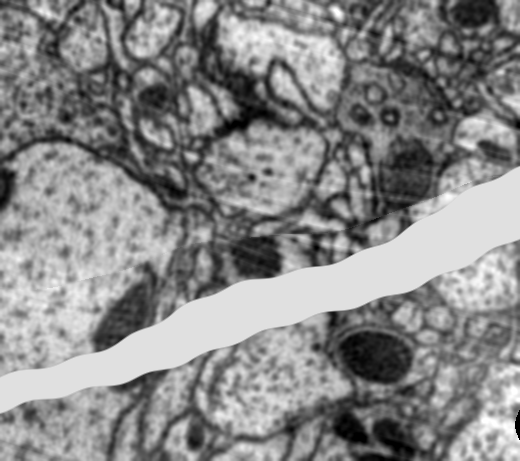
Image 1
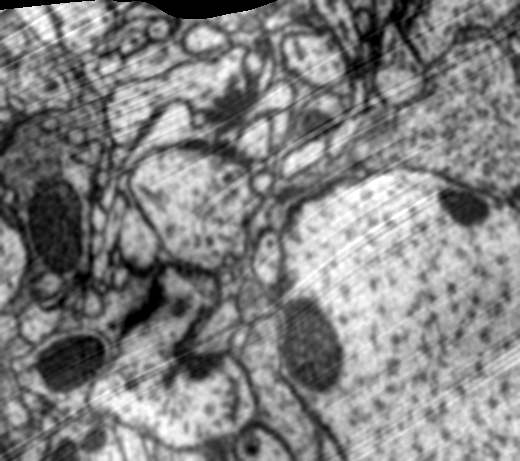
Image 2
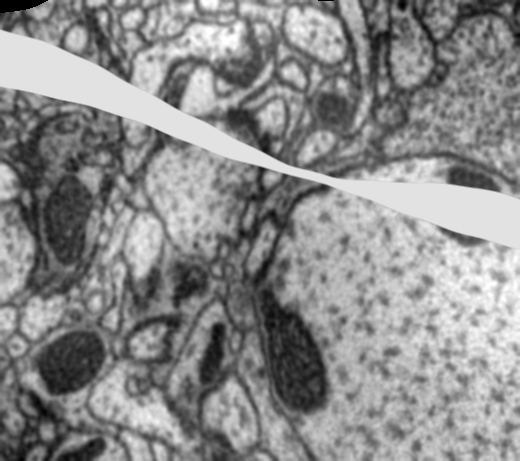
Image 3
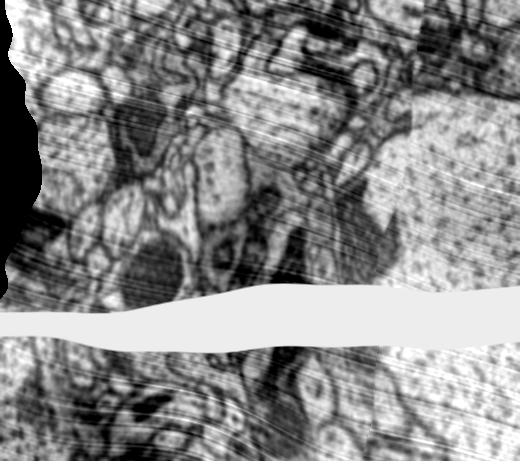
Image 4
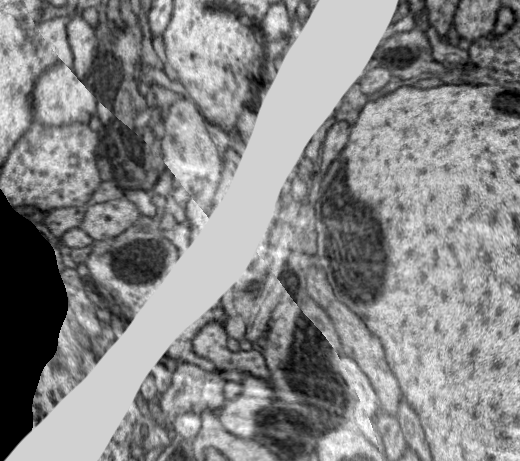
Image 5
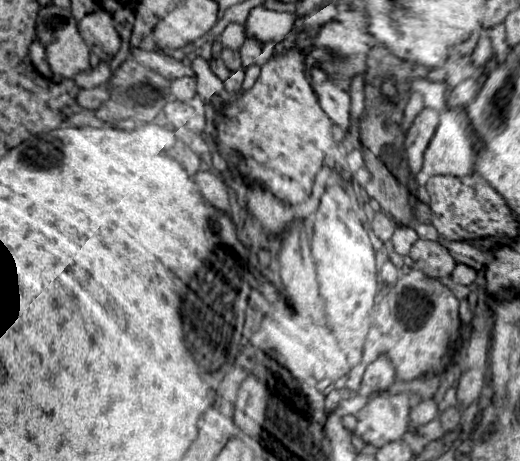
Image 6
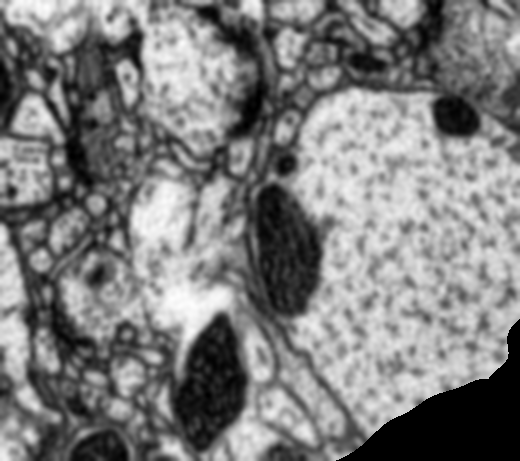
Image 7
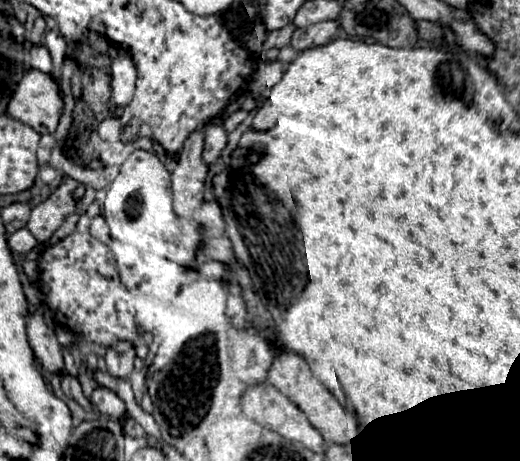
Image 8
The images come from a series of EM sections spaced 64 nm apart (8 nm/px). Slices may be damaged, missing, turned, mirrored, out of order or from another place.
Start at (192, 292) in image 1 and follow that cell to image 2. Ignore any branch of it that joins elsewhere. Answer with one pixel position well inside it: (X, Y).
(242, 333)

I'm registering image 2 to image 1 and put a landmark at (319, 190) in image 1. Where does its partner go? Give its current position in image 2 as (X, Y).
(150, 236)

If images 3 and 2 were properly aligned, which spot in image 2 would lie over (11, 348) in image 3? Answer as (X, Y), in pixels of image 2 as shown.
(12, 349)

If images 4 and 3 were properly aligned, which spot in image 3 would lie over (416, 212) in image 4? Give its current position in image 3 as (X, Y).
(331, 322)

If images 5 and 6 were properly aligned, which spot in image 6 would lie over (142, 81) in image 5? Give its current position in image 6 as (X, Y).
(361, 165)

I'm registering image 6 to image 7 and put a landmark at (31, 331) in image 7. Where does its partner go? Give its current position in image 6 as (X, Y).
(483, 349)

